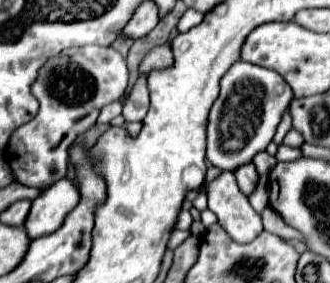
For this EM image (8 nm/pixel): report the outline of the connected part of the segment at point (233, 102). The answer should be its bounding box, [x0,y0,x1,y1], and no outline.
[206,61,294,171]

